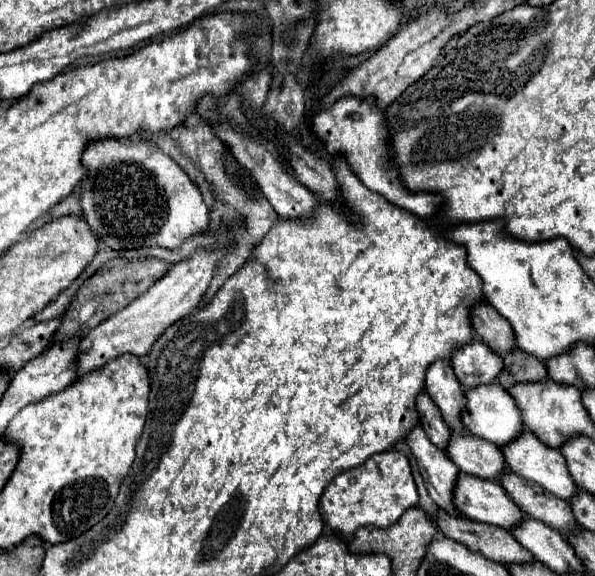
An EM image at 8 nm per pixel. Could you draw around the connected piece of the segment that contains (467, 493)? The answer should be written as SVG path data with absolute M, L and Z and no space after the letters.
M459 473L457 479L453 487L453 505L461 515L503 529L511 529L523 521L521 509L497 481L477 481L477 477L469 477L467 473Z

